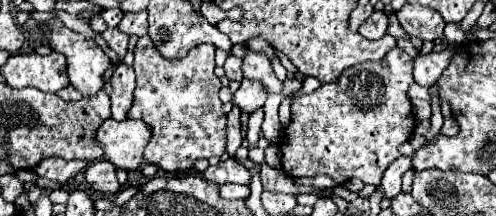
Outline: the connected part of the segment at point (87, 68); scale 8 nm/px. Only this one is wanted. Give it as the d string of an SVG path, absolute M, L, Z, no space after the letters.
M51 20L43 32L51 48L65 54L71 86L83 96L95 96L103 88L105 70L111 66L105 52L95 44L95 40L65 28L61 20Z

